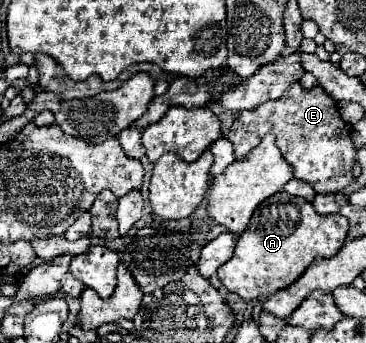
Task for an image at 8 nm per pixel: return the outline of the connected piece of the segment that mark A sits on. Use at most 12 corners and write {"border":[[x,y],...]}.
{"border":[[277,192],[255,208],[217,276],[243,300],[335,256],[345,216]]}

